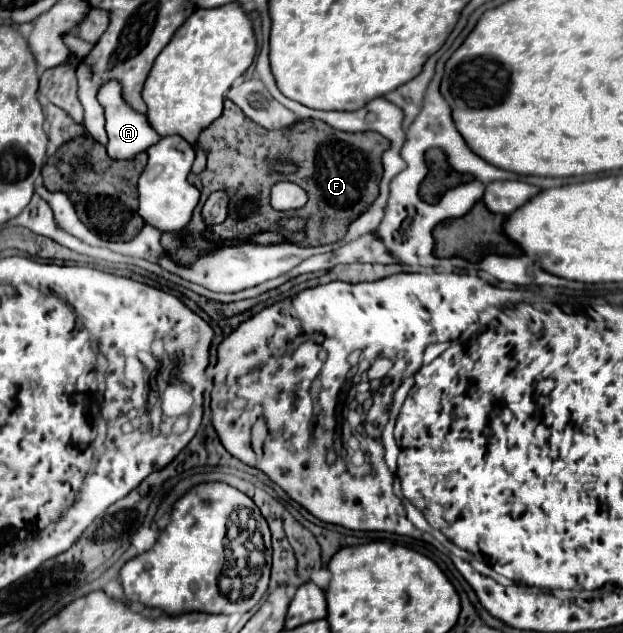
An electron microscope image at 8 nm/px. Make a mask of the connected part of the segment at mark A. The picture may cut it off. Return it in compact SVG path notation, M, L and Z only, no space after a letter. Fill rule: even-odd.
M108 80L98 88L98 102L104 108L104 118L106 118L106 132L108 132L108 156L112 160L130 160L140 152L146 152L152 144L156 144L160 140L160 136L156 134L156 130L152 130L146 114L140 114L136 110L132 110L124 98L122 98L122 86L116 80Z

